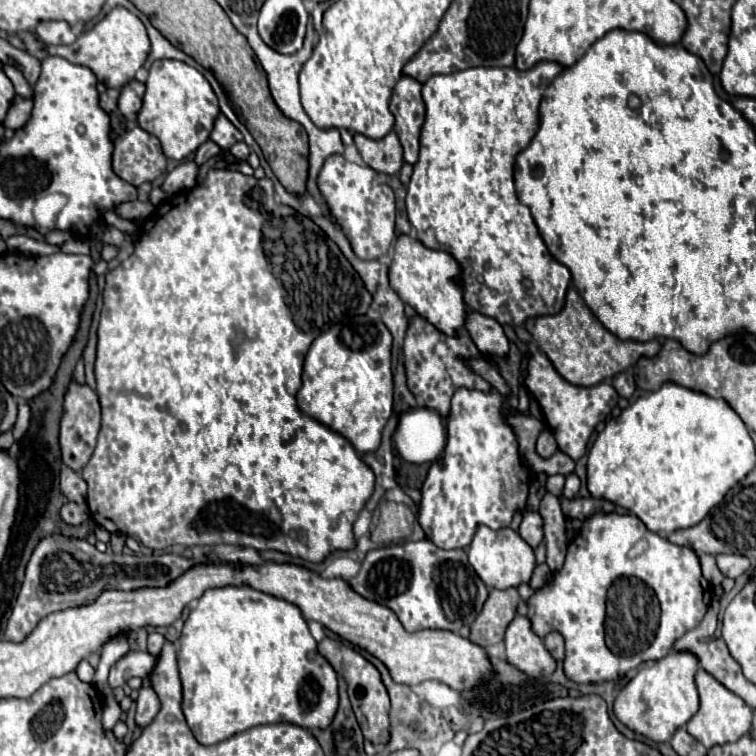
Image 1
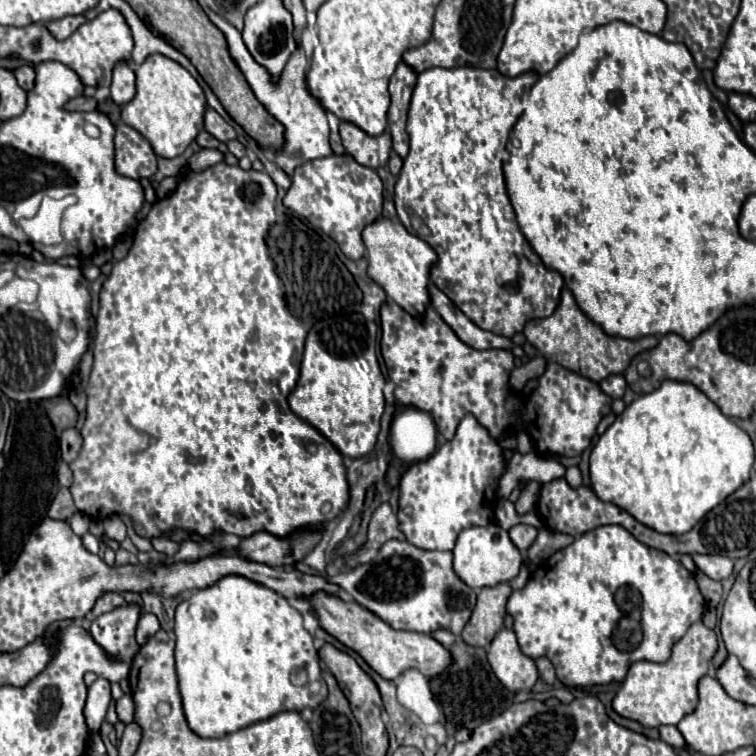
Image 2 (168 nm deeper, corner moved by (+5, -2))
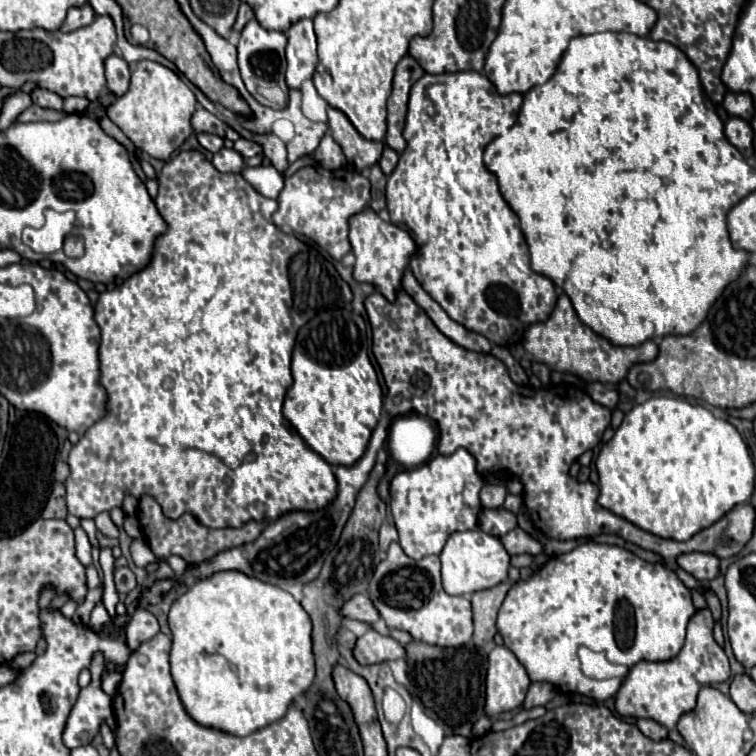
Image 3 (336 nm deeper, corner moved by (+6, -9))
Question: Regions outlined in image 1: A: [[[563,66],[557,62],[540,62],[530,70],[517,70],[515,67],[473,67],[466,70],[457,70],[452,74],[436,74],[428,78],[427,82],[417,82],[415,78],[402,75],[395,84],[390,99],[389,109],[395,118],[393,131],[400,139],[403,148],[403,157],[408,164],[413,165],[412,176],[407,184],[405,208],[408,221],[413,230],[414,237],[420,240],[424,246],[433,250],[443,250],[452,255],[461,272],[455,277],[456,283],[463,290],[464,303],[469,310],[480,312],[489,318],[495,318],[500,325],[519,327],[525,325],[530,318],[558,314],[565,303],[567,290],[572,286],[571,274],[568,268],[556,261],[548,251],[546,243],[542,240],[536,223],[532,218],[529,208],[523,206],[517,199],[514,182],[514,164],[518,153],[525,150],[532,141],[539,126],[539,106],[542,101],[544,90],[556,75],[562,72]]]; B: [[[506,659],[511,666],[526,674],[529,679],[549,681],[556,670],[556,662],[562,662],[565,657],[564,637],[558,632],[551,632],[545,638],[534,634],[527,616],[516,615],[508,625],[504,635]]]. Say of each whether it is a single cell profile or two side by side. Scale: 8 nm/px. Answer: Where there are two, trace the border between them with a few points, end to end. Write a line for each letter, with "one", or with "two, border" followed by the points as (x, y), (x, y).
A: two, border (422, 83), (420, 95), (424, 106), (424, 114), (419, 132), (417, 159), (413, 165)
B: two, border (543, 639), (545, 649), (556, 661)

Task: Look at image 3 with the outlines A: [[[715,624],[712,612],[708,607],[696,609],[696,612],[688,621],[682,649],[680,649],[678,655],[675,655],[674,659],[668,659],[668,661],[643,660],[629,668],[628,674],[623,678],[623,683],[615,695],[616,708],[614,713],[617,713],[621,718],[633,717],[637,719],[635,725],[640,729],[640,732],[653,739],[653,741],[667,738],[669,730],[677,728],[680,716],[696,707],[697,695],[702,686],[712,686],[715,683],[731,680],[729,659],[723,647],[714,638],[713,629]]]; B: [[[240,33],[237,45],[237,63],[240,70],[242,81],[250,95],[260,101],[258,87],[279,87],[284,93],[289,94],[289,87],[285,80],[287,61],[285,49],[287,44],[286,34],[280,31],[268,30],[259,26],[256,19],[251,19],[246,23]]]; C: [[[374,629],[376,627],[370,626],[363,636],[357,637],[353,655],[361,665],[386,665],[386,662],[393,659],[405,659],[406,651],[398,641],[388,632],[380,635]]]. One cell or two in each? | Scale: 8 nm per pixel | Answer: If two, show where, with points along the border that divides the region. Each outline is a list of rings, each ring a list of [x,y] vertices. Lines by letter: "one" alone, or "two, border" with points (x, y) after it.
A: two, border (637, 720), (641, 717), (651, 718), (669, 729)
B: one
C: one

